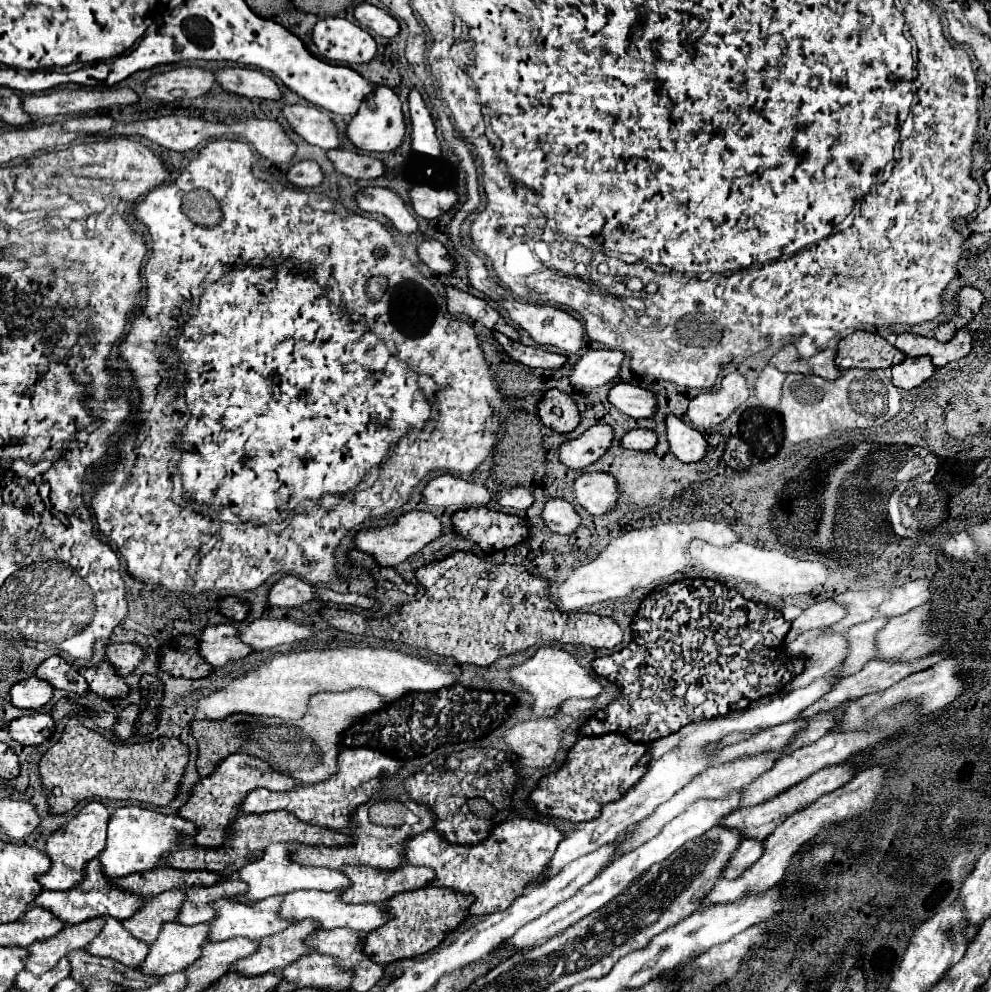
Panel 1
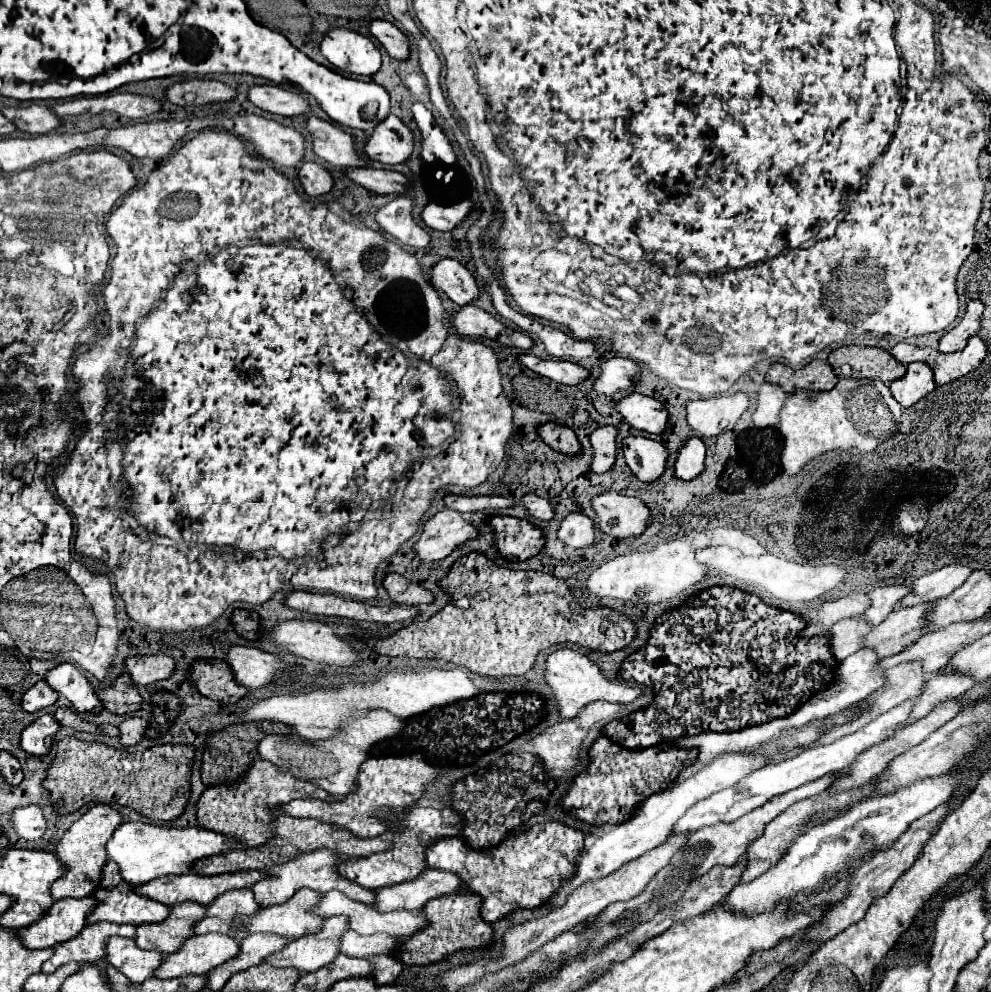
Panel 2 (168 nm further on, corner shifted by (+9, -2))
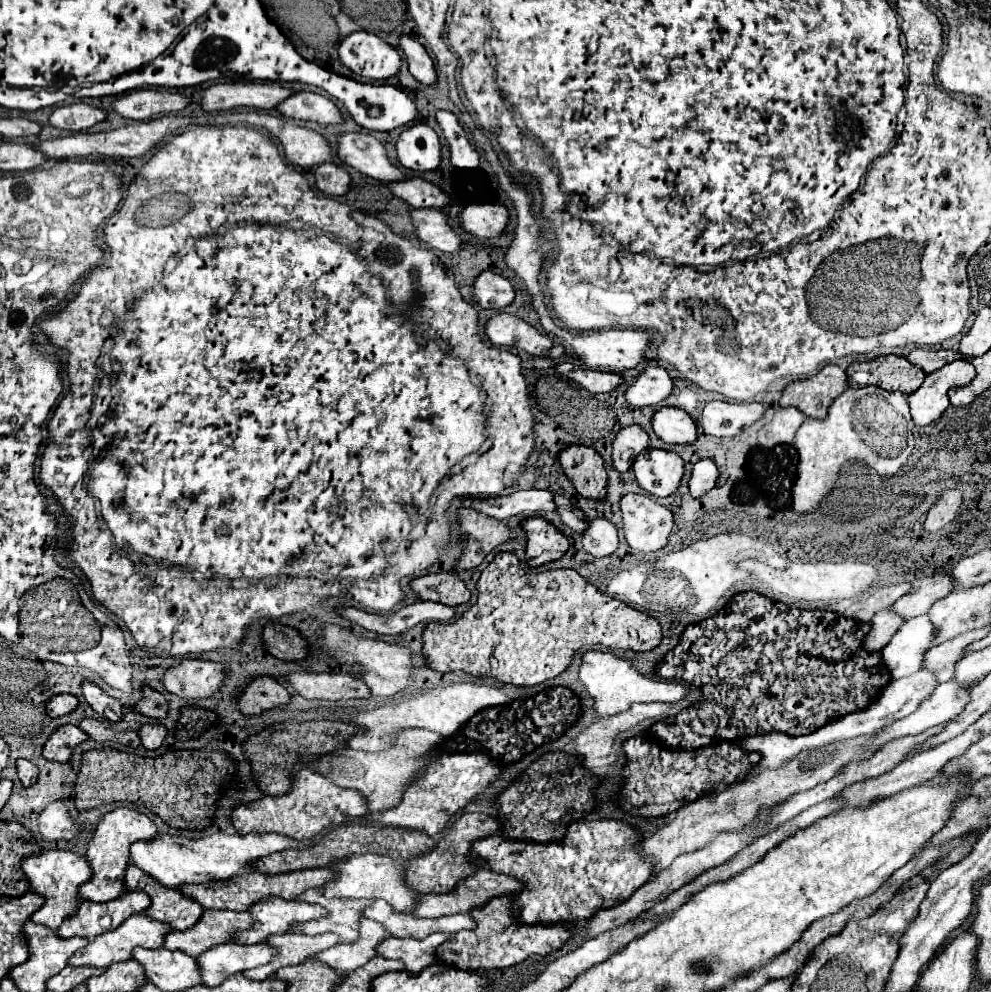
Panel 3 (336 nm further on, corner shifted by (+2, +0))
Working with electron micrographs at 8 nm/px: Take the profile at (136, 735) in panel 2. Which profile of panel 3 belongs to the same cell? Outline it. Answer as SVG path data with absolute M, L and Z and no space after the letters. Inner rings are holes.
M157 723L157 725L143 725L141 731L139 731L141 743L149 751L159 749L163 745L163 741L165 741L165 735L167 735L167 729L161 723Z

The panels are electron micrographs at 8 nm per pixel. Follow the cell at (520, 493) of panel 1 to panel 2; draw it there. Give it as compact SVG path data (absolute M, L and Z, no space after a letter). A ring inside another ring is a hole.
M528 493L528 495L522 497L522 505L536 519L544 519L544 521L552 519L552 507L550 507L548 499L542 499L542 497L534 495L534 493Z

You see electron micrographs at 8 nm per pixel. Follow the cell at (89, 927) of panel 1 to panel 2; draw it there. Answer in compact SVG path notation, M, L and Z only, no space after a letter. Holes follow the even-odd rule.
M94 923L86 925L80 935L54 945L54 955L42 965L42 973L52 973L60 965L68 961L96 961L96 957L106 955L106 941L112 935L132 937L136 927L132 925L118 925L118 923Z

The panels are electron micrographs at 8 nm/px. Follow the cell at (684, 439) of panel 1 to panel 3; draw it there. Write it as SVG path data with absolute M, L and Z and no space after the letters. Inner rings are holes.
M711 459L697 461L695 467L693 467L693 473L691 473L691 479L689 479L691 497L699 499L705 493L709 493L715 487L717 477L719 477L719 471L717 471L717 467L715 467L715 463Z

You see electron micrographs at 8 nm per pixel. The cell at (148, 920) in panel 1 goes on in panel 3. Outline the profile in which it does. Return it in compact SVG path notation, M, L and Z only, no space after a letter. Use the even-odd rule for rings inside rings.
M207 911L199 927L191 927L191 931L171 931L165 939L165 947L171 951L183 951L191 957L199 957L219 943L233 941L237 931L251 929L251 925L251 915L243 911Z

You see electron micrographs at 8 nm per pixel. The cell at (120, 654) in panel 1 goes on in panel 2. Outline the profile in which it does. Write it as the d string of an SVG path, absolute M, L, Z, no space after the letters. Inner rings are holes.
M142 655L142 657L128 657L124 661L126 671L132 677L134 685L146 685L152 681L160 681L172 675L174 661L168 655Z

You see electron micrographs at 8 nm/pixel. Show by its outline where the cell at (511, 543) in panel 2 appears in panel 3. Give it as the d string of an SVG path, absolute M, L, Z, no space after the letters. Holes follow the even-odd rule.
M527 531L527 563L531 567L541 567L563 557L569 549L569 539L559 531Z

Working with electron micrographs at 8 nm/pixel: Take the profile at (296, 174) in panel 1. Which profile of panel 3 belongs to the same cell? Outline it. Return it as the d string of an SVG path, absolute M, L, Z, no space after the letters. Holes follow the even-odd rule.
M333 163L319 165L315 171L315 179L317 179L317 189L333 197L345 195L351 185L349 173L341 165L333 165Z

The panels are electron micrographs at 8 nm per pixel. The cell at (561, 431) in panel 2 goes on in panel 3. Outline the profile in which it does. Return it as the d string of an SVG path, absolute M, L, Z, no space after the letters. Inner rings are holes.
M567 447L559 455L565 475L575 485L577 493L585 499L605 499L607 497L607 471L603 467L601 455L593 447Z

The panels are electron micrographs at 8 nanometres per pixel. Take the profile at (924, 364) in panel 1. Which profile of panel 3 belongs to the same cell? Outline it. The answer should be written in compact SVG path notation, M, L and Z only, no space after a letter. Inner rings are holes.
M959 359L941 367L939 371L925 377L923 387L909 395L909 407L913 415L913 423L917 427L925 427L935 423L945 409L949 407L947 391L951 387L965 387L975 379L975 367L967 359Z

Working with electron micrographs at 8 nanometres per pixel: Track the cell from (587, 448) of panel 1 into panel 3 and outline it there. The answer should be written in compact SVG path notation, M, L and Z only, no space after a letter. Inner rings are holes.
M631 425L631 427L621 429L613 443L613 467L619 473L625 473L633 465L635 457L649 447L651 447L649 435L645 433L643 427Z

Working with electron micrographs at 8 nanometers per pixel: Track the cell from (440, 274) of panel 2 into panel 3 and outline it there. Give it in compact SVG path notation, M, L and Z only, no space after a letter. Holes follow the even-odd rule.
M483 271L477 277L473 289L475 289L477 303L485 309L503 309L511 305L515 299L515 289L511 281L493 271Z

